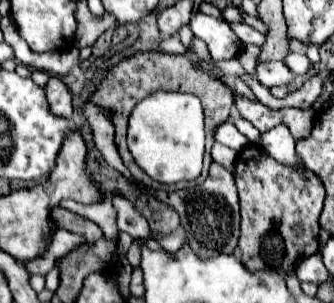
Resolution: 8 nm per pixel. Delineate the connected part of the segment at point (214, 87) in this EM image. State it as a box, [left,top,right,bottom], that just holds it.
[92,52,234,190]

